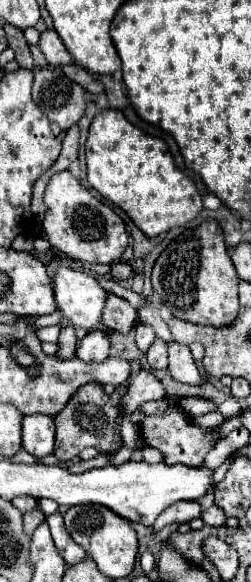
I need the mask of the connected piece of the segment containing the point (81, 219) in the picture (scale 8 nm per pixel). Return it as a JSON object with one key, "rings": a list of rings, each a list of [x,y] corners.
{"rings":[[[56,173],[46,187],[44,203],[48,207],[44,217],[44,235],[52,247],[60,249],[72,259],[88,263],[114,263],[128,247],[128,233],[124,221],[100,199],[96,199],[82,183],[70,173]]]}

